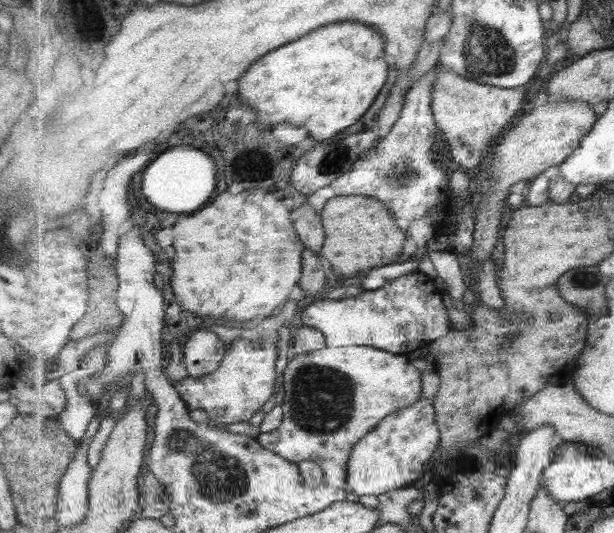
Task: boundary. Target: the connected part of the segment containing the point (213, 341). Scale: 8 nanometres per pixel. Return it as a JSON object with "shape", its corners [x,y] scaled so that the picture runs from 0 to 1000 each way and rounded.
{"shape":[[[336,615],[313,625],[301,645],[298,679],[313,711],[329,711],[360,687],[368,664],[368,644]]]}

